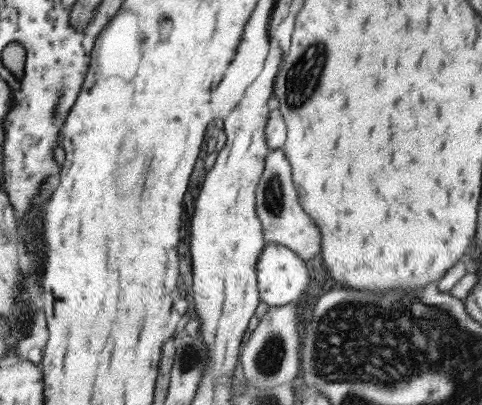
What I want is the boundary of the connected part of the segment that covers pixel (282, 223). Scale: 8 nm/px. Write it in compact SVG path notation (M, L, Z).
M282 149L270 150L264 157L264 168L255 191L255 213L261 224L266 244L277 244L290 249L304 261L320 252L320 233L311 218L299 206L297 192L291 181L291 168Z

